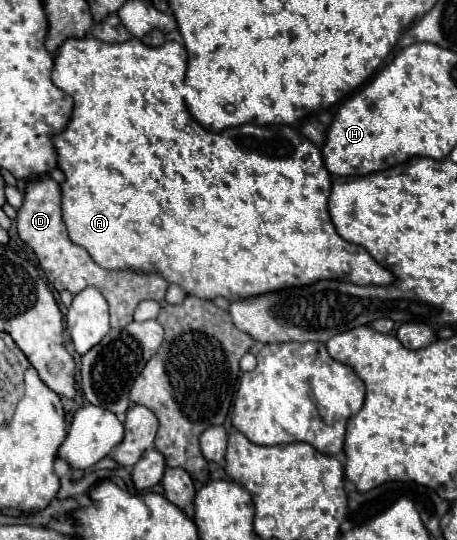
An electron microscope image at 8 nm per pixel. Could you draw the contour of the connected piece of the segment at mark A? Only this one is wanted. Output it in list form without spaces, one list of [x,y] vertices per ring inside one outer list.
[[[93,36],[85,38],[67,38],[57,50],[55,66],[53,66],[53,84],[67,92],[73,98],[73,114],[69,124],[61,134],[55,134],[53,146],[57,152],[57,166],[65,174],[61,182],[61,212],[63,222],[69,230],[69,238],[73,244],[83,246],[91,258],[109,270],[133,270],[143,274],[161,274],[169,284],[177,284],[185,288],[191,296],[213,300],[223,296],[227,300],[249,298],[257,294],[265,294],[271,290],[281,290],[289,286],[307,286],[321,278],[333,280],[347,280],[353,284],[375,284],[387,286],[393,282],[393,274],[377,264],[371,254],[347,240],[343,240],[329,218],[327,200],[331,192],[331,174],[325,170],[321,162],[321,150],[307,140],[299,130],[291,126],[257,126],[257,124],[243,124],[235,128],[227,128],[223,132],[209,132],[205,130],[187,110],[185,100],[181,96],[183,82],[187,72],[187,52],[179,42],[165,42],[157,48],[145,46],[139,38],[131,38],[121,44],[101,42]]]

